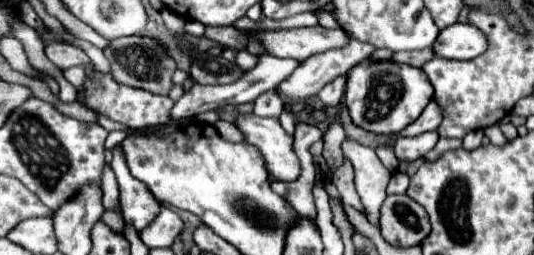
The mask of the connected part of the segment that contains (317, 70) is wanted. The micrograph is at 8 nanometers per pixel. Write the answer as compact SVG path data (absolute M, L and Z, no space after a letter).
M353 36L347 38L349 44L345 44L345 48L337 48L333 52L319 52L309 56L309 60L303 60L301 66L287 80L283 80L277 90L295 100L315 96L329 80L347 74L349 68L367 60L375 52L371 44L353 40Z

